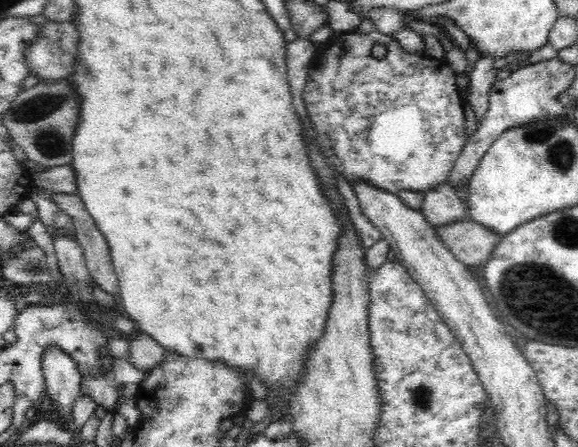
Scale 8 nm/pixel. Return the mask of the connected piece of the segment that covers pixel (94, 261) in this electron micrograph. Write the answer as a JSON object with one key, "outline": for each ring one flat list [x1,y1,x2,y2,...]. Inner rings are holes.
{"outline":[[55,194,54,202,73,220,76,240,83,248,86,266,95,284,105,293,119,298,118,275,113,268,107,240,96,228,78,194]]}

